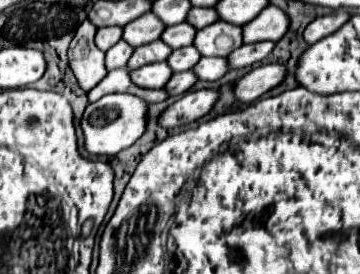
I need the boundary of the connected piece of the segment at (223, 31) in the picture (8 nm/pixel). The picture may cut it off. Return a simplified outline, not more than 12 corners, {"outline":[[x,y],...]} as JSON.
{"outline":[[227,21],[197,31],[205,57],[227,57],[243,45],[241,27]]}

